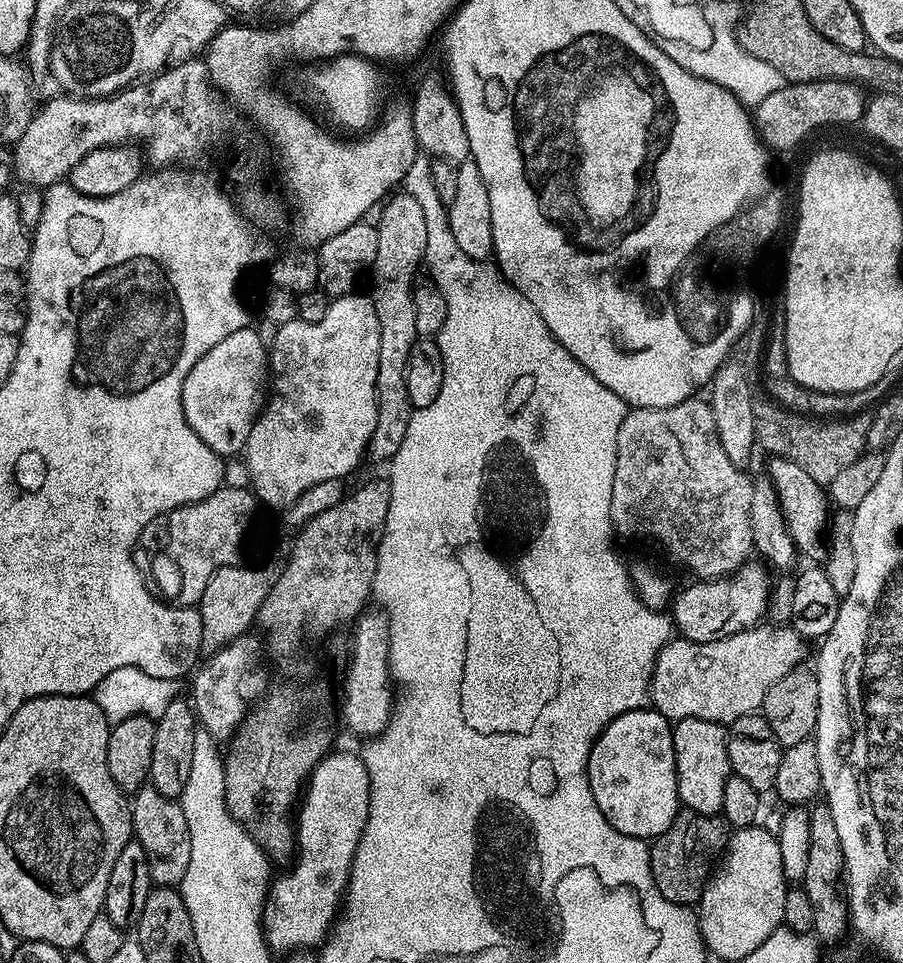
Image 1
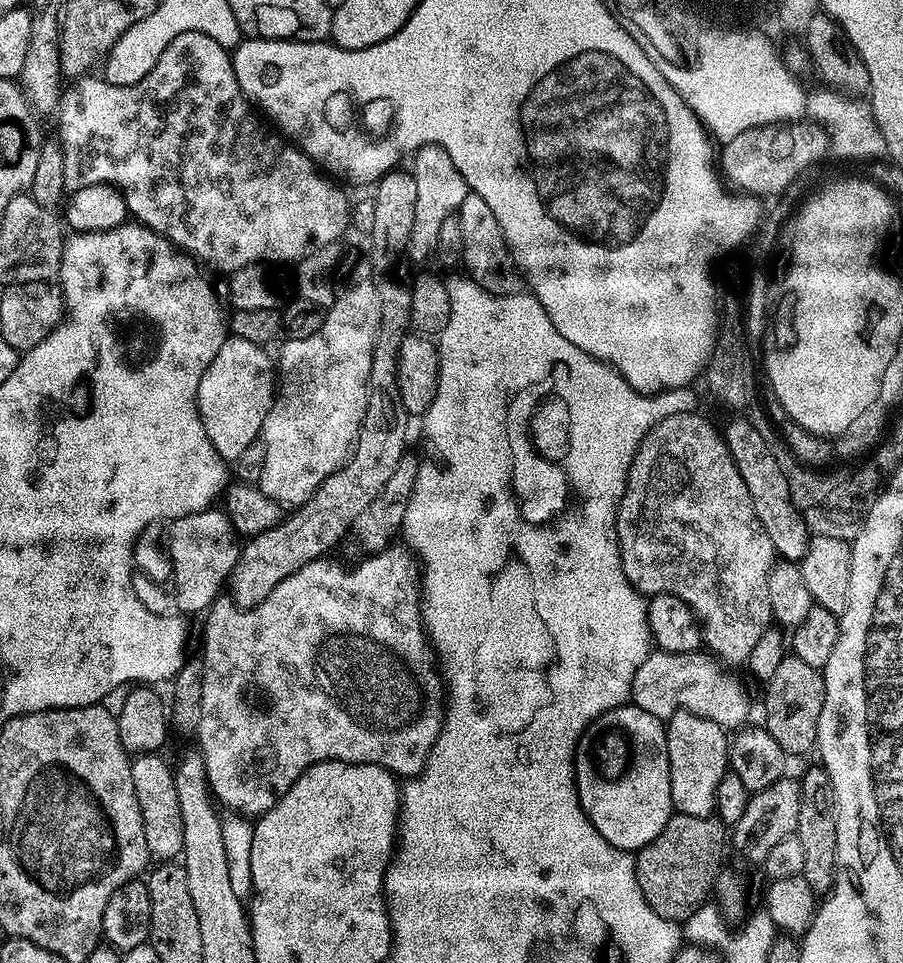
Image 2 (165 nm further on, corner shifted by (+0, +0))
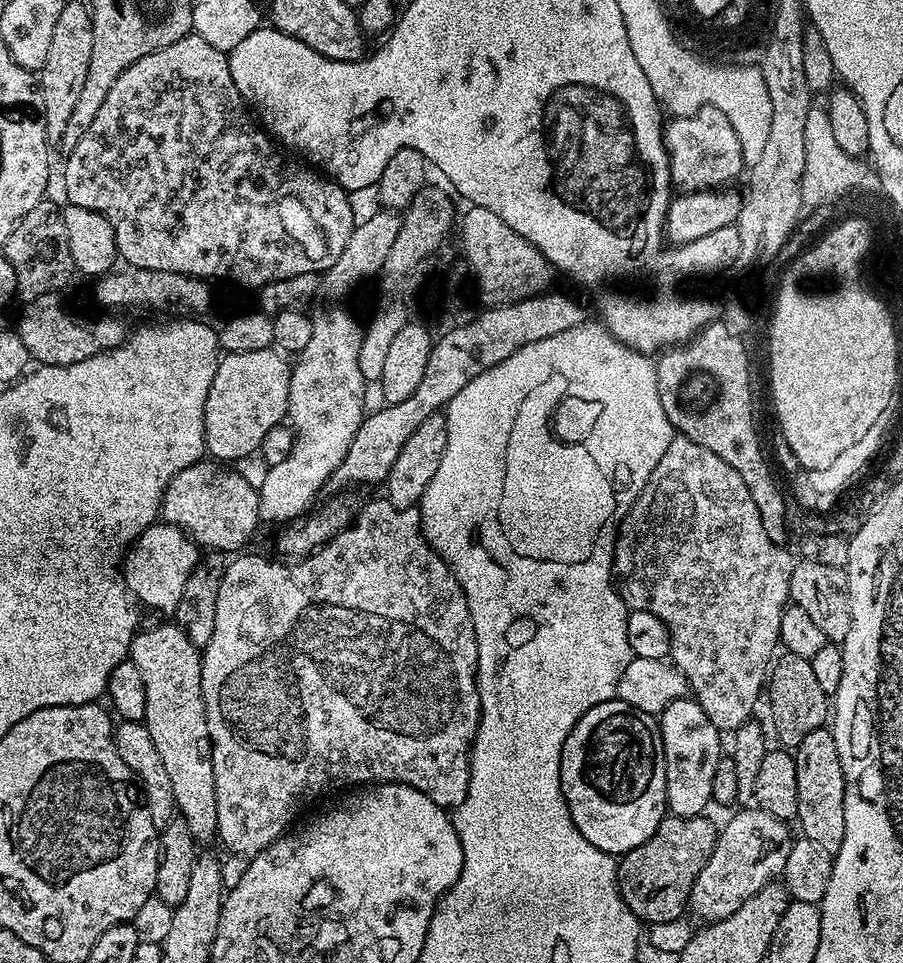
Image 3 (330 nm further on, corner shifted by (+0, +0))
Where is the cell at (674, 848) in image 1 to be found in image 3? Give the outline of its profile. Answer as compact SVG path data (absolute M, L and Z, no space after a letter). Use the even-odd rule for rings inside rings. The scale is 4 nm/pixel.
M704 814L698 816L665 815L658 830L654 830L654 834L650 838L646 838L646 842L642 842L642 846L634 846L634 850L623 853L619 857L616 866L616 885L620 887L620 897L645 925L674 922L685 915L694 882L698 878L698 874L702 874L702 866L706 866L716 845L718 824L707 820L706 817L707 815Z

